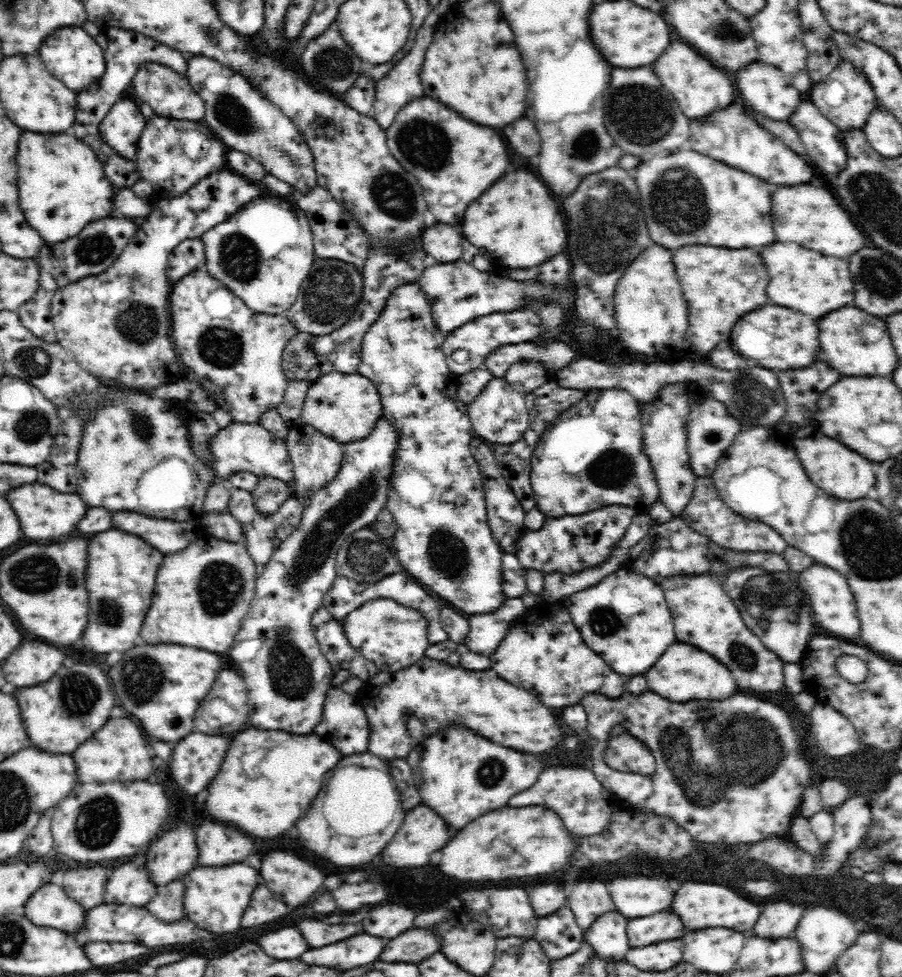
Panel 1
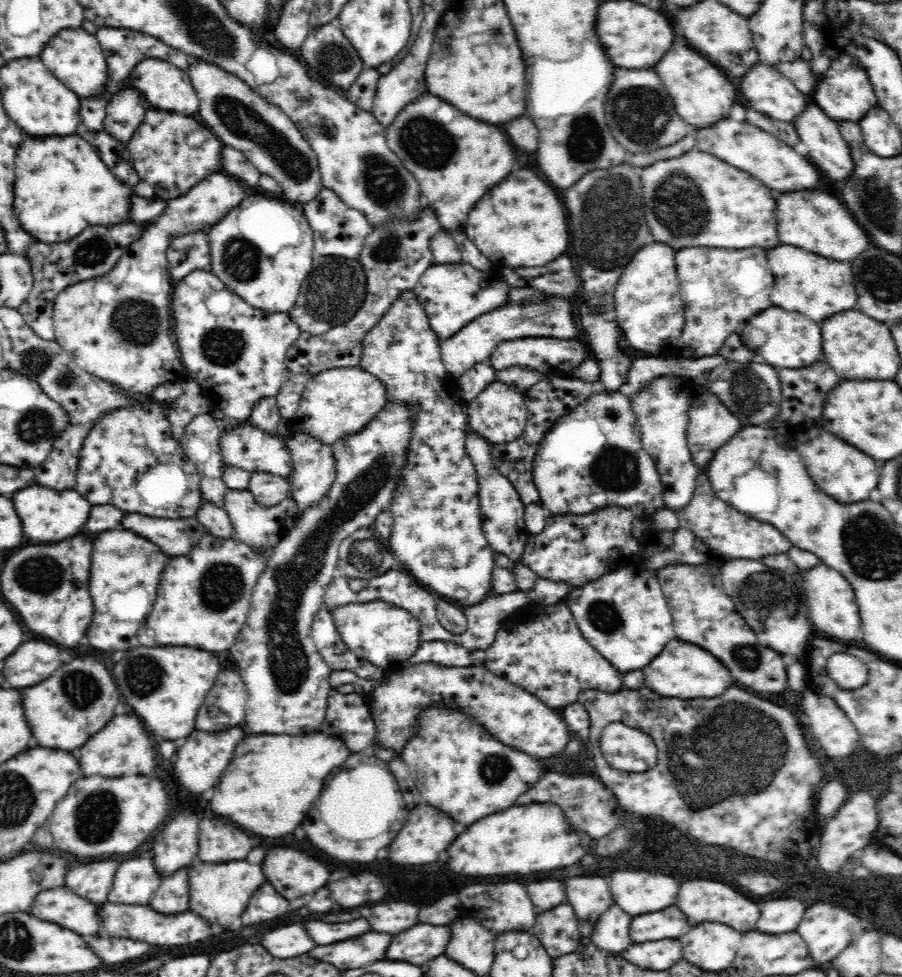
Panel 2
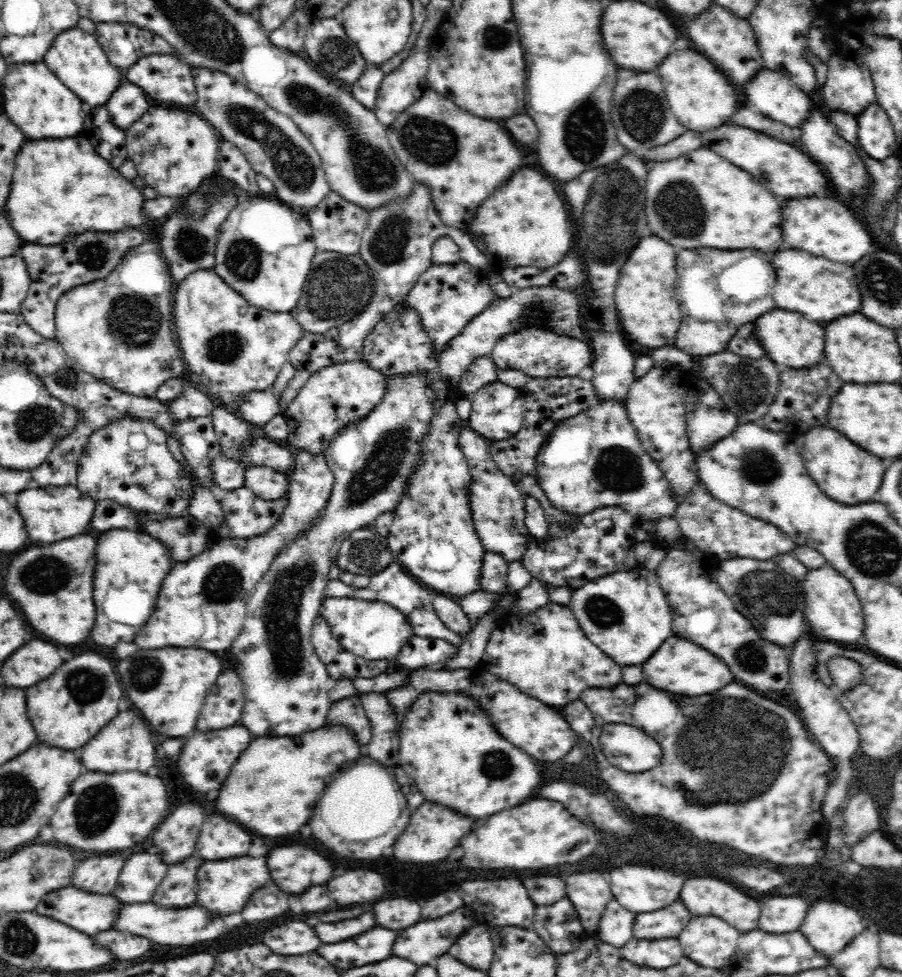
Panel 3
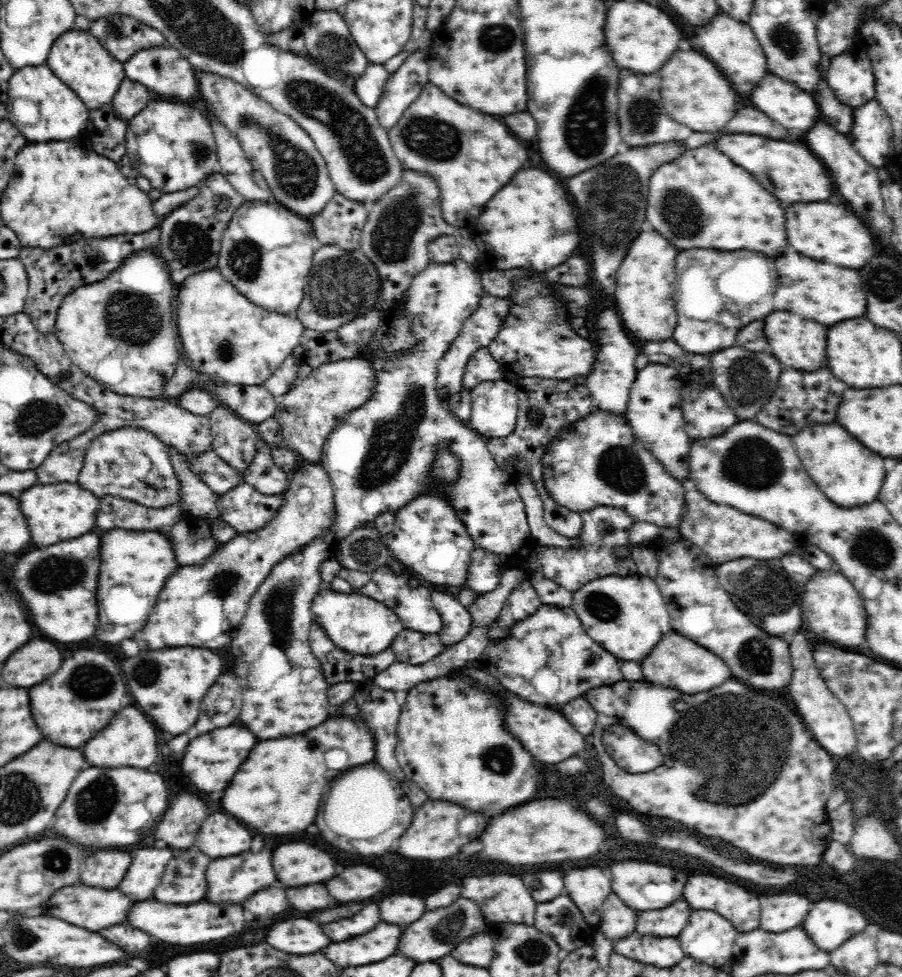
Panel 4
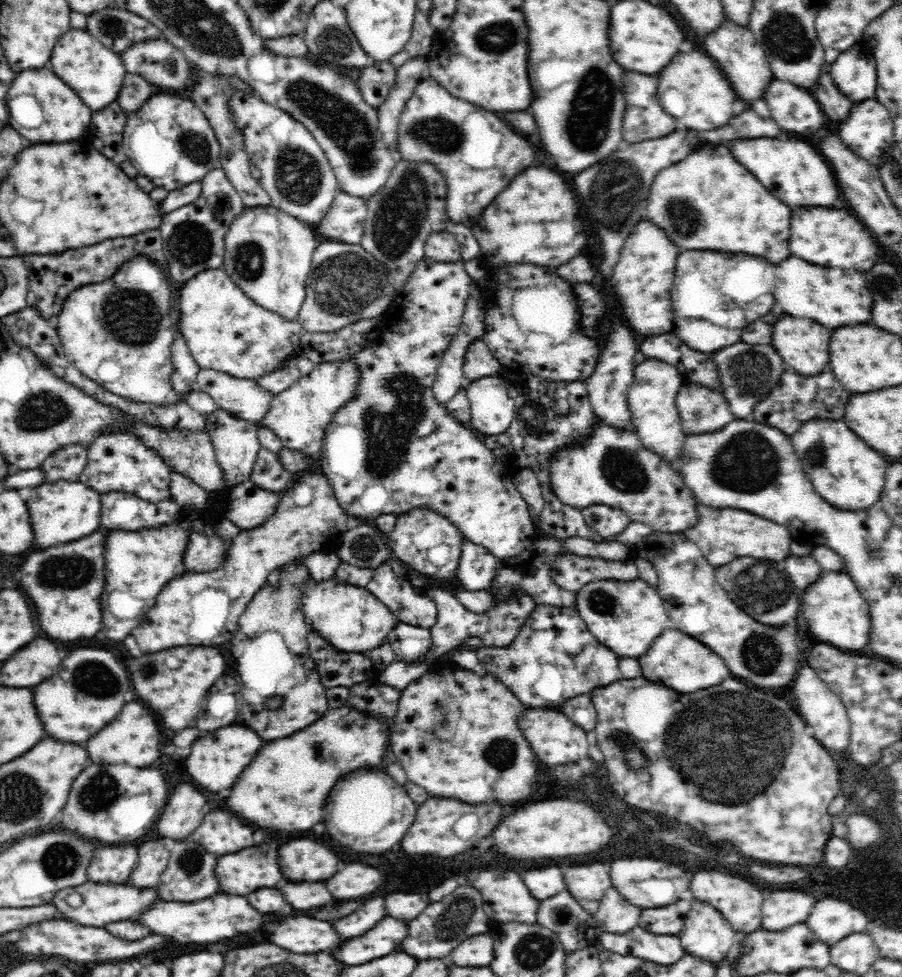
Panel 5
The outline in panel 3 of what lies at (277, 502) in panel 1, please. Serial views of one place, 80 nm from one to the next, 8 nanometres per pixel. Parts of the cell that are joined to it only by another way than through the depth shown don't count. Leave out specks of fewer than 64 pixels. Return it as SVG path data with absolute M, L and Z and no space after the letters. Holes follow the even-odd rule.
M268 467L246 468L245 486L252 489L256 496L275 501L286 495L289 487L288 474L276 472Z

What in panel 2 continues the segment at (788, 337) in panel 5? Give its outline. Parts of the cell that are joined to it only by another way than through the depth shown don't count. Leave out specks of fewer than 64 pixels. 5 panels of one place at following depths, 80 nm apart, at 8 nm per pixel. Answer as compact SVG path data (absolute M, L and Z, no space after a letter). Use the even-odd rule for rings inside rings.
M768 308L764 312L748 318L739 327L738 335L740 335L746 349L759 355L760 362L768 363L776 369L804 368L820 360L820 350L822 350L820 324L814 324L812 320L804 318L804 314L786 312L780 308ZM764 350L766 350L766 354L760 354Z

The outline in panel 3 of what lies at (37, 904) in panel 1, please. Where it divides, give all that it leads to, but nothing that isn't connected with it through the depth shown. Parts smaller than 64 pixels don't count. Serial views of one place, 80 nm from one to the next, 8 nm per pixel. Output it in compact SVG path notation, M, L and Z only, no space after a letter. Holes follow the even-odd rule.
M66 886L52 892L52 894L46 894L39 902L40 906L36 905L36 914L50 917L58 922L84 932L84 934L98 934L98 932L104 932L104 930L110 930L114 920L116 920L116 914L120 910L120 906L123 904L114 897L114 895L102 895L86 893L73 886Z

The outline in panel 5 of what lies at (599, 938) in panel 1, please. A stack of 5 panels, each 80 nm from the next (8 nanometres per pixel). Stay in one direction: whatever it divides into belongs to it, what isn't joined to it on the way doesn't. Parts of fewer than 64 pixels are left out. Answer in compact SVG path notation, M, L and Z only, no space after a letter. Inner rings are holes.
M610 887L601 898L595 919L604 933L624 934L638 926L640 910L628 904L614 887Z

